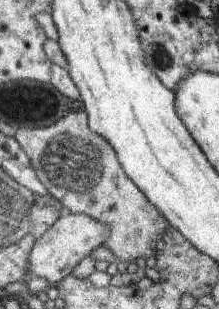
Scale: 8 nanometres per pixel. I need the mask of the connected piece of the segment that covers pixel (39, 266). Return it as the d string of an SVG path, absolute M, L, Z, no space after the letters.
M65 212L53 227L49 228L45 234L34 243L33 250L30 251L28 267L28 276L25 280L32 278L45 279L49 286L58 285L62 280L68 278L74 267L89 257L95 249L102 246L102 243L108 239L108 225L90 217L79 213L72 214Z

